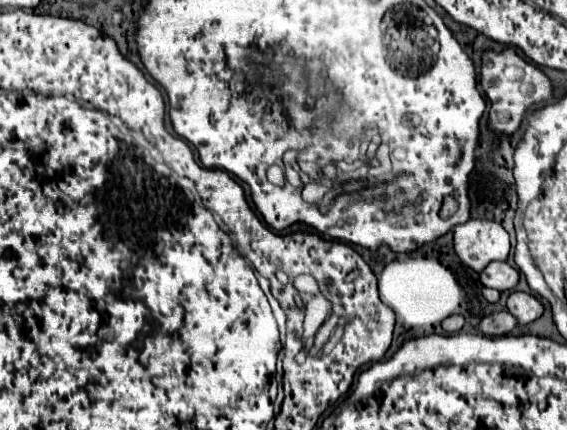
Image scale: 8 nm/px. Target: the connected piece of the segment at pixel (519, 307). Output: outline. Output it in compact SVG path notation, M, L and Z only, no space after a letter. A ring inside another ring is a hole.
M511 292L507 298L509 312L519 320L519 324L529 324L543 314L543 304L537 296L527 292Z

